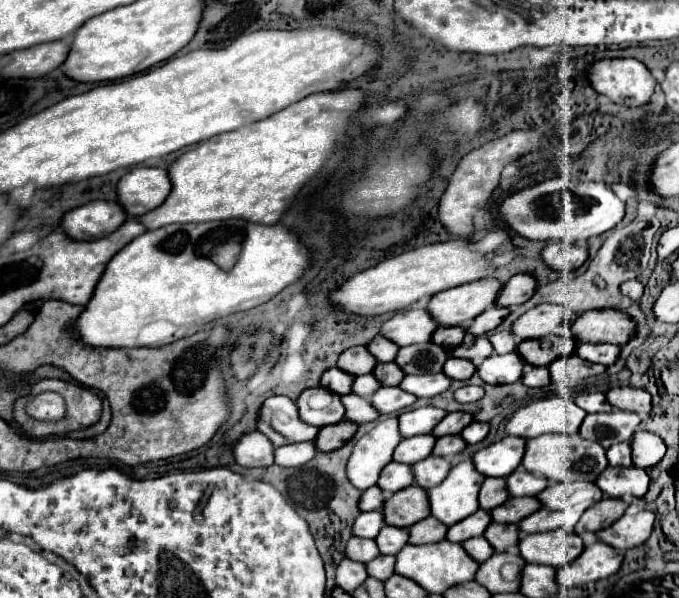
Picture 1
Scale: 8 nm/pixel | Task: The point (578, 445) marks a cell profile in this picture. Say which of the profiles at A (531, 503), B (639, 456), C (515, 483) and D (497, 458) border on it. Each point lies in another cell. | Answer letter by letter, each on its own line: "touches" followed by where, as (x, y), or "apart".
A: apart
B: apart
C: touches (536, 474)
D: touches (525, 448)

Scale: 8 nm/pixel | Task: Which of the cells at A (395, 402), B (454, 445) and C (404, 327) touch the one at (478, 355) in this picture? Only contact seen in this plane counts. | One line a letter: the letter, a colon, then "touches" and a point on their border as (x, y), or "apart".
A: apart
B: apart
C: apart

